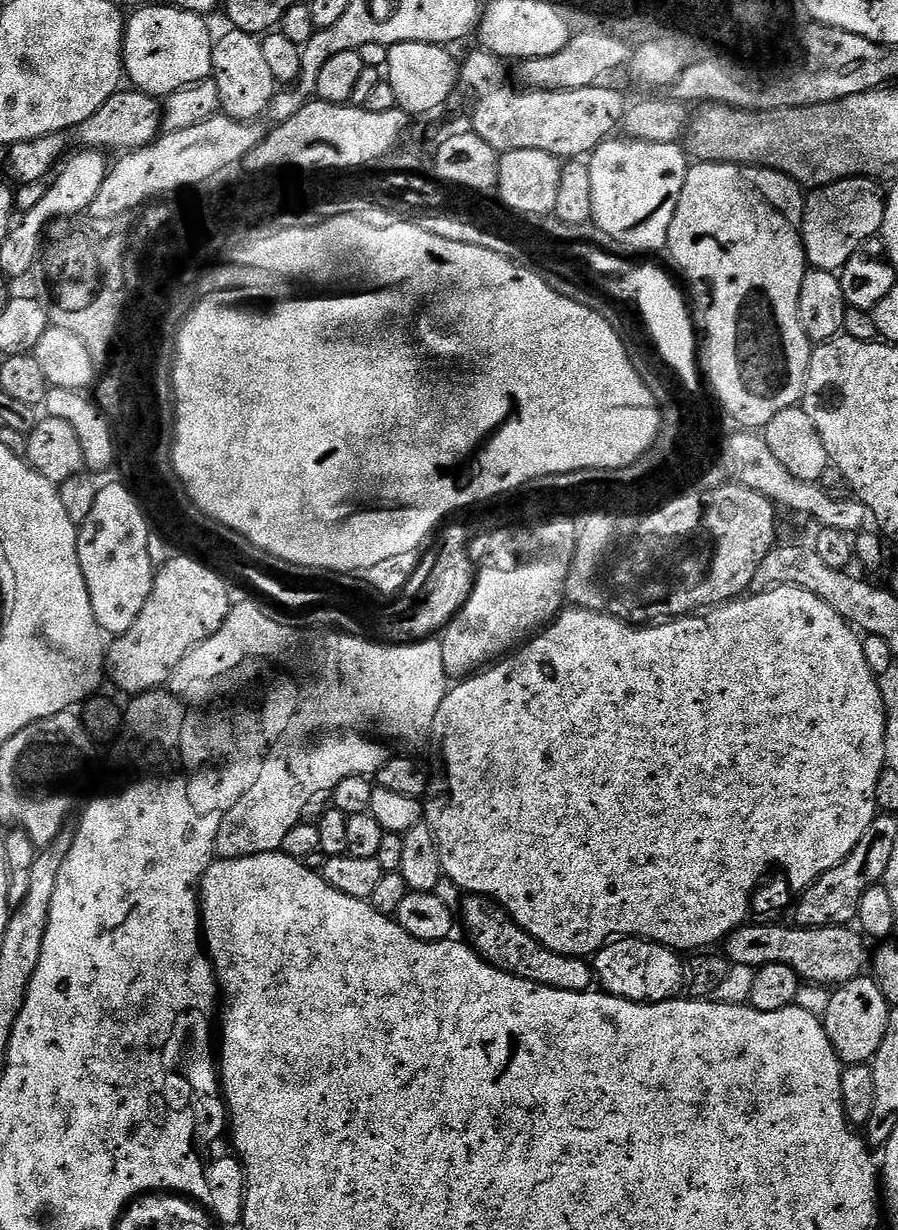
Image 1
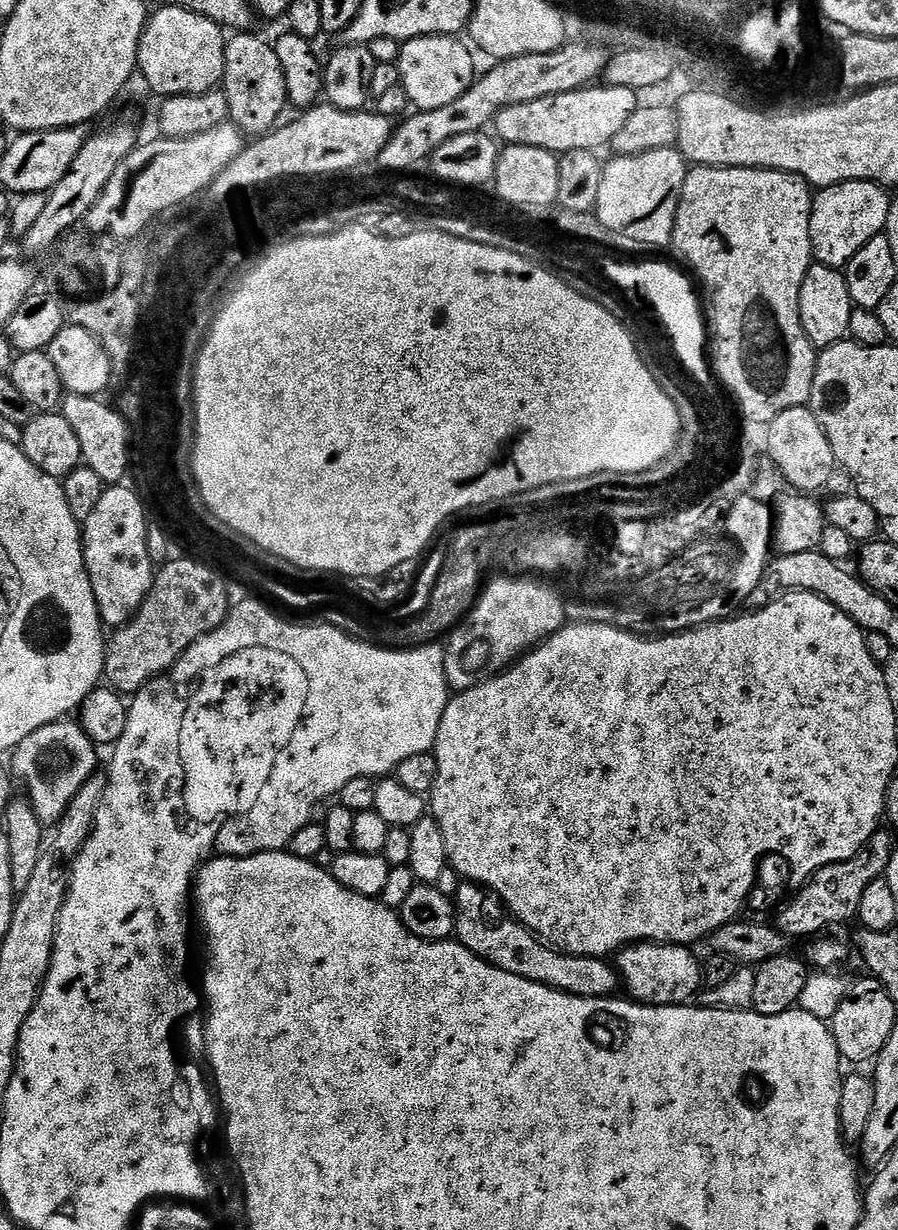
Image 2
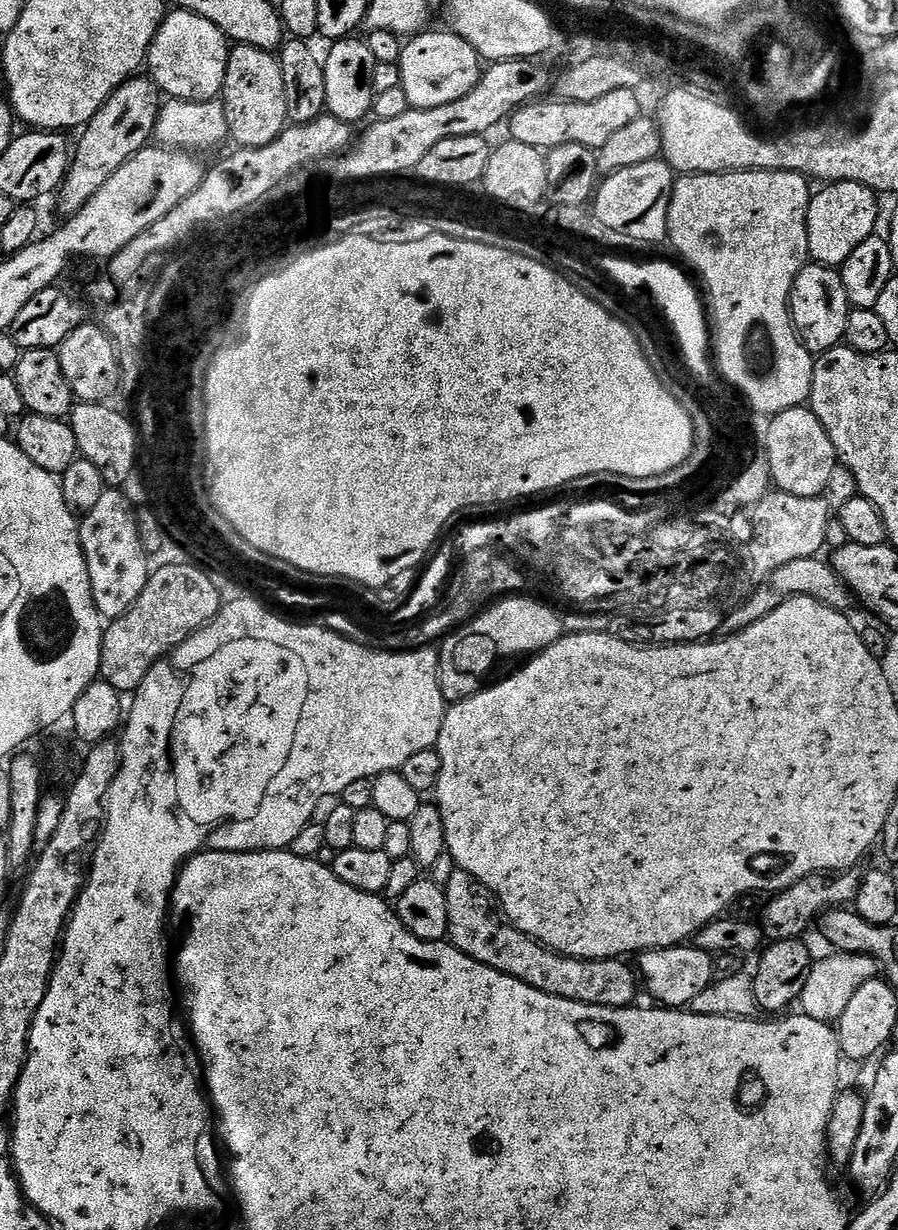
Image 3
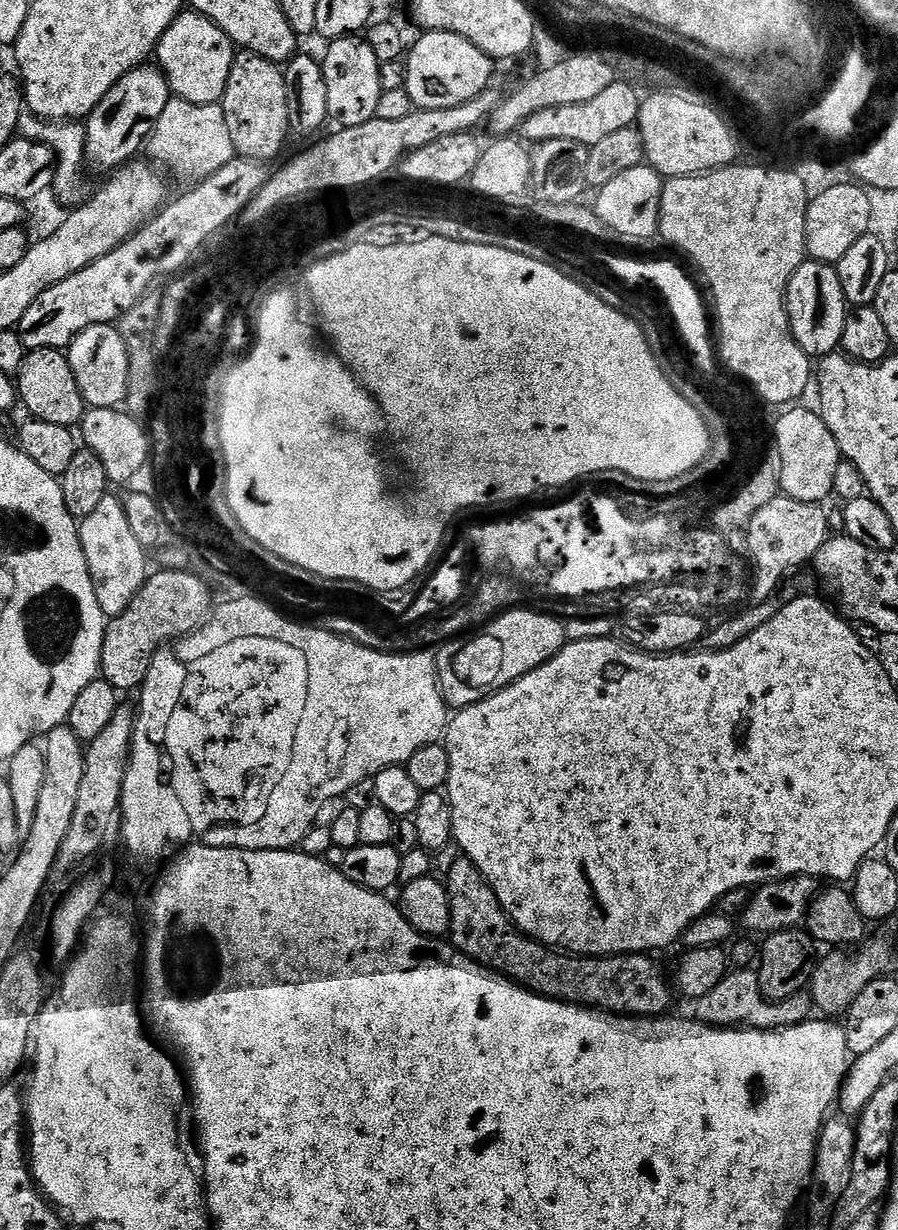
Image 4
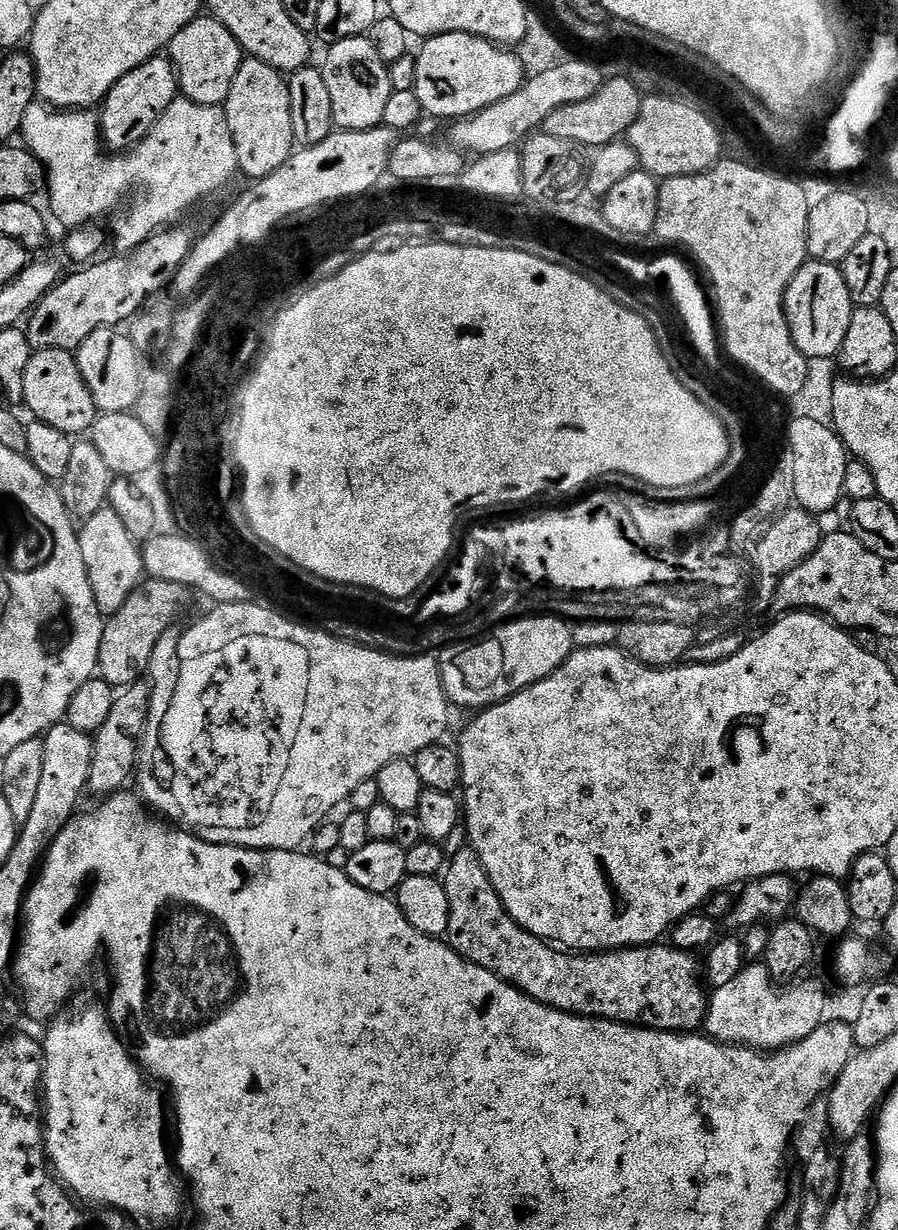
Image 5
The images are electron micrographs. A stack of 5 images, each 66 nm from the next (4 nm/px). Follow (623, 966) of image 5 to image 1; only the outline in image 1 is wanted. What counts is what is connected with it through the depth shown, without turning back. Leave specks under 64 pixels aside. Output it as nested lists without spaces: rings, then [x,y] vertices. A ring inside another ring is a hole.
[[[465,895],[462,900],[463,908],[462,928],[468,931],[467,939],[471,947],[495,968],[514,974],[518,978],[526,978],[535,984],[567,992],[586,992],[593,987],[594,968],[587,959],[579,956],[563,956],[540,944],[491,896]]]

